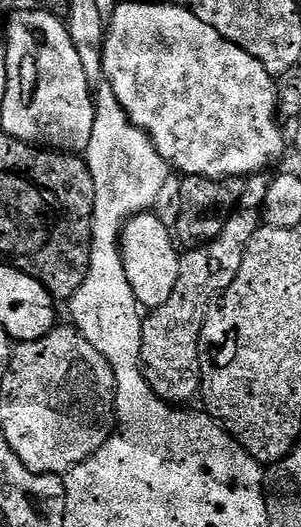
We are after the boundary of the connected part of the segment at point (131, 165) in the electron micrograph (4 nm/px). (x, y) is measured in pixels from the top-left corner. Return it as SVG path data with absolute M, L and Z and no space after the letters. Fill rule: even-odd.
M104 84L94 95L95 124L91 146L85 154L87 167L93 176L93 188L96 190L95 218L98 225L107 229L107 234L115 240L122 239L123 228L135 217L150 211L165 187L169 177L169 167L151 145L151 136L133 125L127 118L125 108L117 100L110 86ZM97 146L107 146L107 150L95 150ZM131 146L143 146L134 150Z

